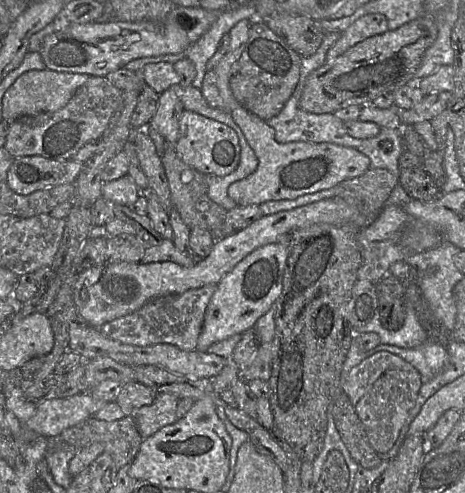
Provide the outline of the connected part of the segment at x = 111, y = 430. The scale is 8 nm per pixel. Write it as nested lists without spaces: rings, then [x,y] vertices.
[[[92,416],[65,429],[59,438],[74,449],[102,443],[118,470],[134,460],[143,441],[133,416],[116,421],[102,421]]]

